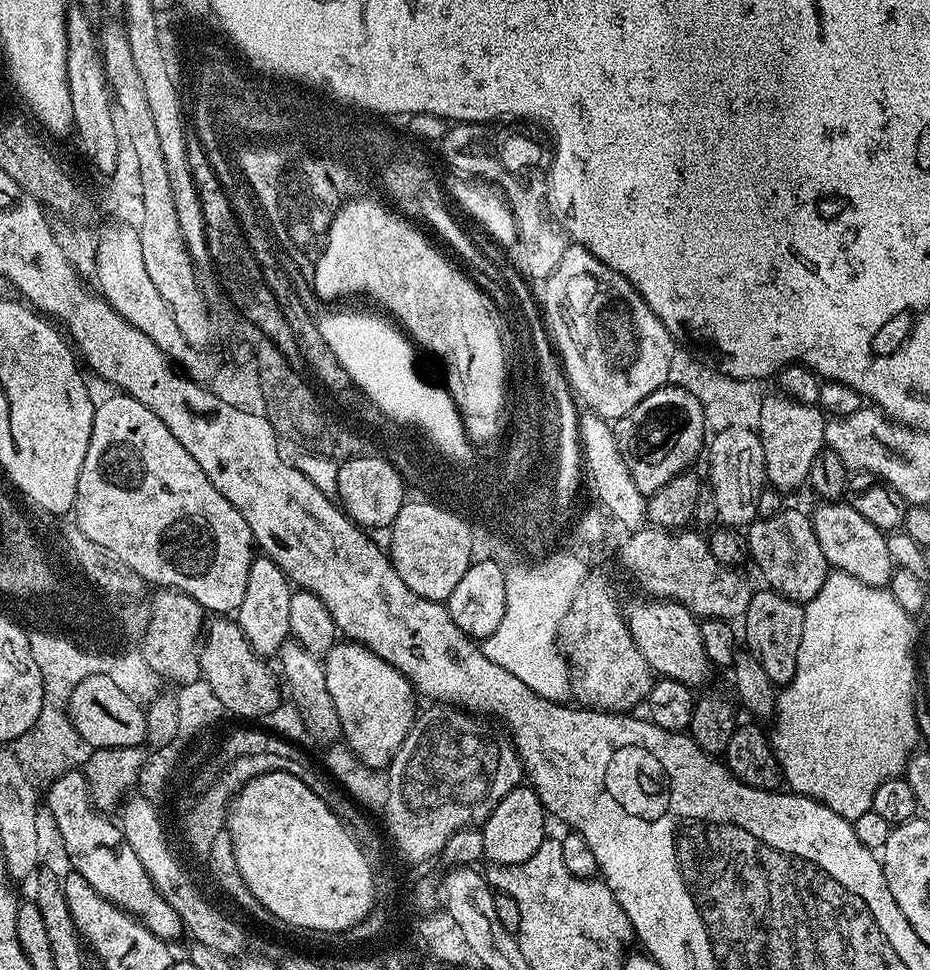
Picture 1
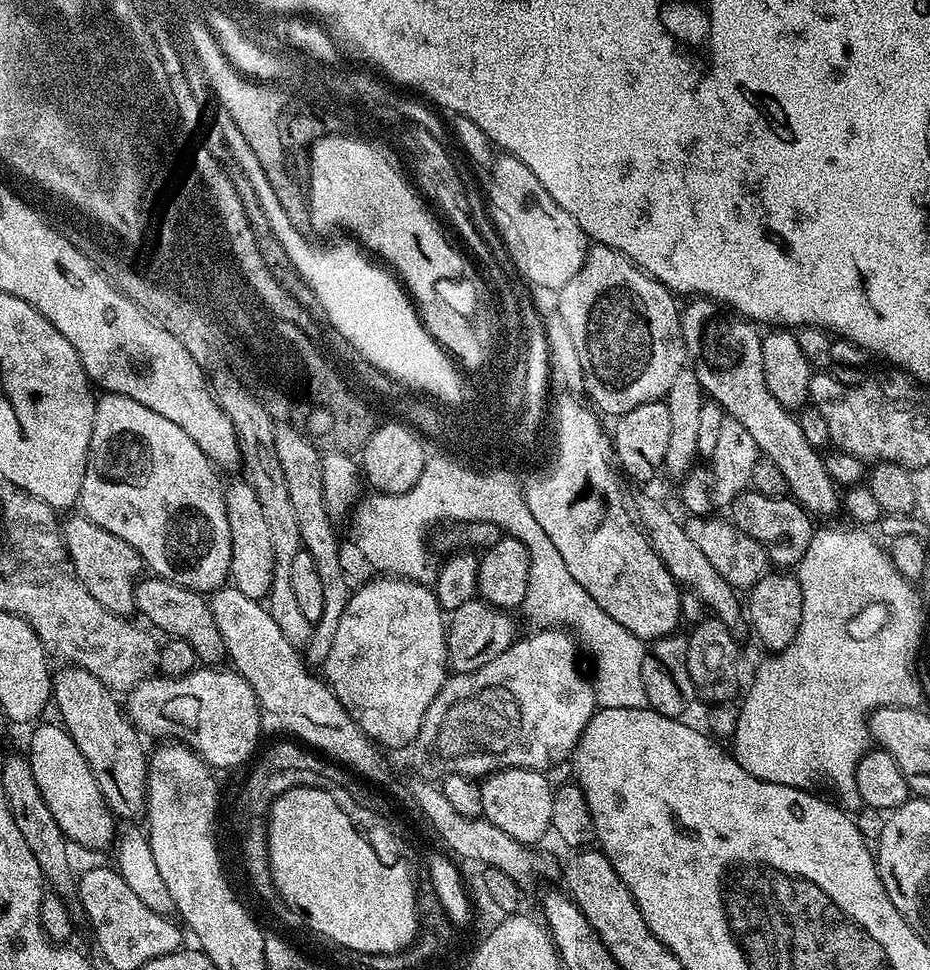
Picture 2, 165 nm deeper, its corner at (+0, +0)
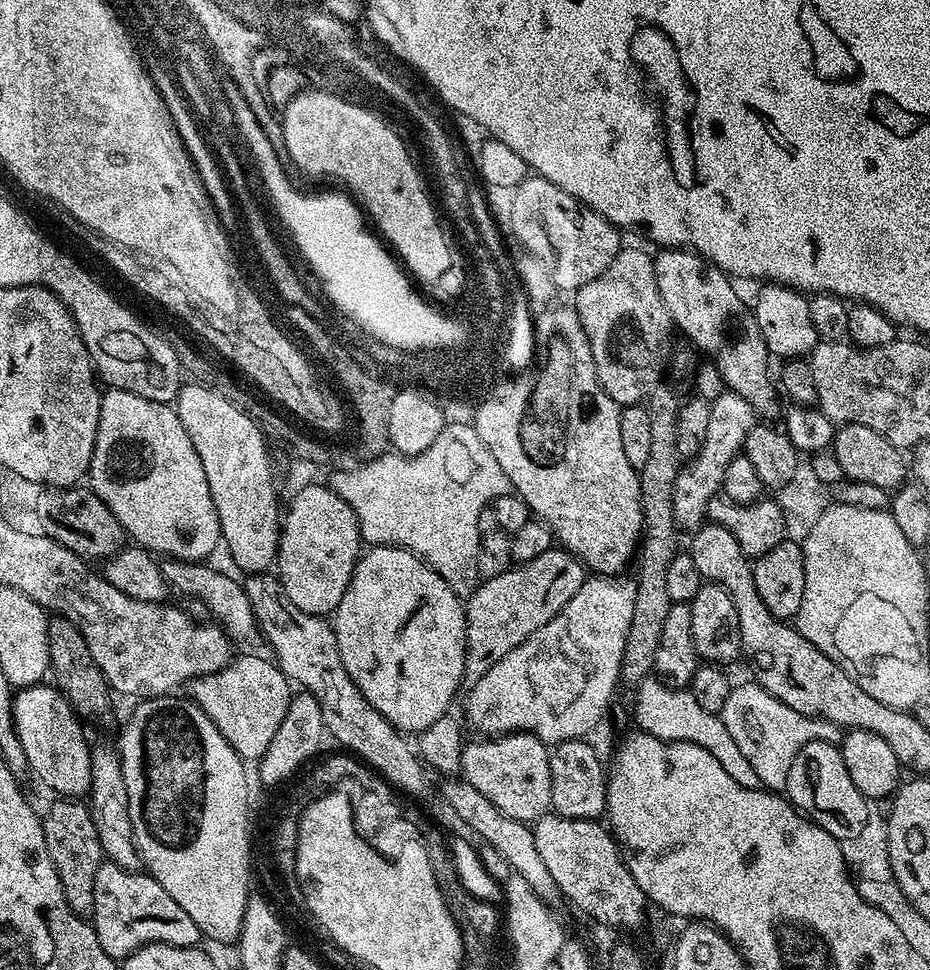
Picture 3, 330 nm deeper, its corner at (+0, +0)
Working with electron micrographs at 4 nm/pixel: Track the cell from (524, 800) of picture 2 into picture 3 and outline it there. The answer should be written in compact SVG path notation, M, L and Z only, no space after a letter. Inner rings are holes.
M512 732L507 736L480 738L477 741L477 744L468 742L463 745L460 762L463 780L470 786L474 786L474 790L478 790L478 794L490 798L490 802L494 802L494 806L498 806L498 810L502 810L502 814L506 814L510 818L535 822L545 815L552 806L550 802L552 775L548 761L549 745L543 744L539 738L531 736L528 732Z

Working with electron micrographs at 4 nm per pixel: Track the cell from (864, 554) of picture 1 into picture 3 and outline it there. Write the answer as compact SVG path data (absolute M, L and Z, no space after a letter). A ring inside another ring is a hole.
M666 248L657 251L654 256L654 278L658 282L658 290L662 294L662 302L670 314L673 325L680 328L692 339L696 348L705 352L707 359L716 364L724 379L725 389L742 394L746 402L752 404L757 417L772 422L781 415L782 407L776 401L778 388L774 383L774 376L768 373L770 353L766 342L762 338L762 330L758 330L755 311L744 305L744 300L732 289L733 281L727 272L723 272L717 264L712 264L702 256L687 248Z

